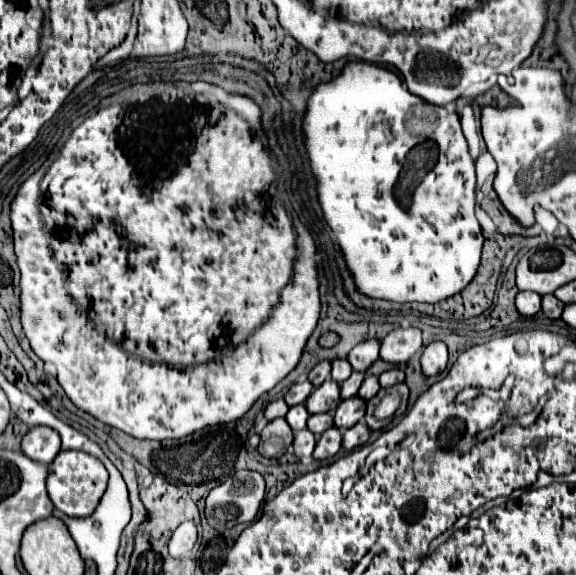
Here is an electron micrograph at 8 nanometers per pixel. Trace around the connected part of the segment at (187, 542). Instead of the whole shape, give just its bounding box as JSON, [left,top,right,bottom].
[169,521,197,557]

